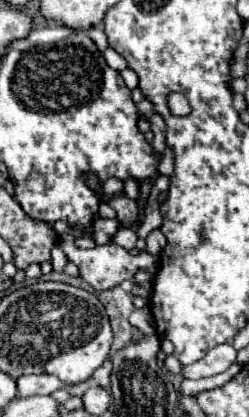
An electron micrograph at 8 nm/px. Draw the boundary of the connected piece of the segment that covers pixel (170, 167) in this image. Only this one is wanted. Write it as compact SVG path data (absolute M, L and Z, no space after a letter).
M166 148L160 161L157 166L157 170L160 172L160 175L172 176L174 172L174 156L173 151L170 148Z

